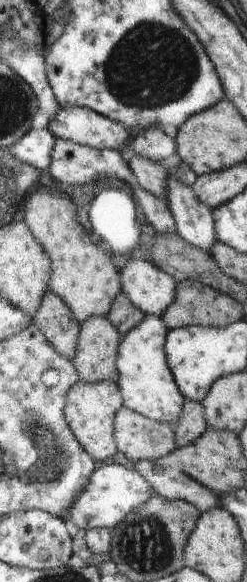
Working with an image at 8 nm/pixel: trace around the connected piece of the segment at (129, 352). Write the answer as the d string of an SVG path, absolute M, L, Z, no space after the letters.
M147 314L137 327L122 337L116 362L120 378L117 385L124 407L145 418L174 427L182 417L186 399L180 393L167 364L164 346L168 333L161 317Z

